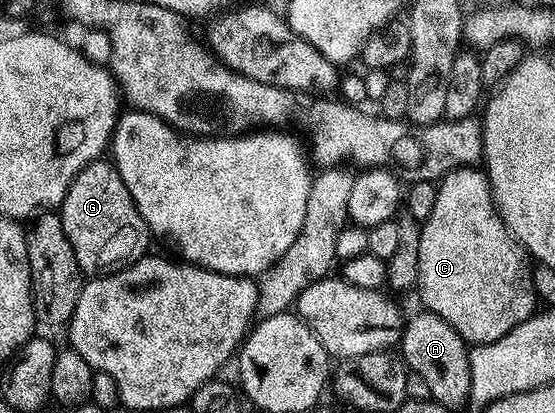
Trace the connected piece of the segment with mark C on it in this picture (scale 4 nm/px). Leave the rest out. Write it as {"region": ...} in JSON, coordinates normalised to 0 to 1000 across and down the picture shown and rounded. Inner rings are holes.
{"region":[[[859,404],[823,407],[787,438],[787,450],[786,499],[778,499],[778,518],[771,518],[771,528],[759,535],[757,542],[760,564],[757,567],[757,644],[753,646],[750,707],[760,714],[760,726],[768,734],[762,736],[766,753],[800,770],[800,780],[807,780],[807,789],[814,789],[814,799],[822,799],[822,809],[829,809],[829,818],[840,826],[841,835],[894,828],[894,818],[908,818],[908,809],[915,809],[915,799],[937,789],[937,780],[944,780],[953,765],[960,765],[966,753],[971,724],[968,712],[962,709],[962,661],[957,622],[942,600],[939,586],[917,562],[910,538],[901,528],[897,501],[892,499],[883,467],[883,438],[876,433],[874,414],[863,412]]]}

